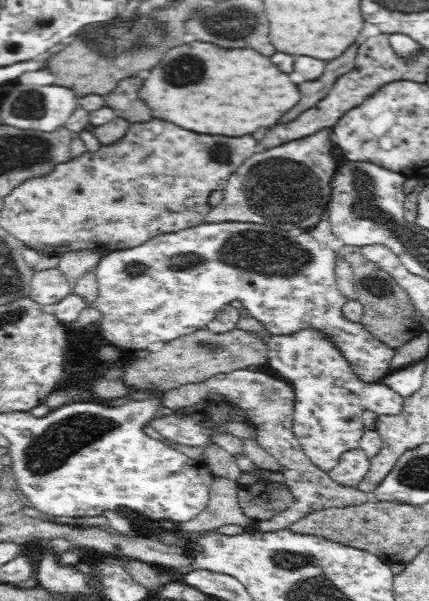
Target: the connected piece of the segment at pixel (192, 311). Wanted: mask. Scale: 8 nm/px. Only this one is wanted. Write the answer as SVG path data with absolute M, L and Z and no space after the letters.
M237 221L205 222L197 227L181 230L177 233L155 236L146 244L137 245L135 248L102 254L98 267L95 267L99 295L94 301L94 307L101 312L102 317L95 327L100 331L104 341L119 347L122 351L148 349L150 343L156 343L156 341L169 342L176 338L191 334L193 331L206 328L206 325L208 325L208 323L216 317L216 314L228 305L230 301L238 299L238 301L248 301L248 303L242 303L244 311L249 316L252 316L254 320L258 320L263 324L272 335L296 333L297 330L304 329L305 327L326 331L338 346L340 352L344 354L344 357L352 366L352 371L360 380L368 383L378 382L393 370L390 362L394 357L396 348L389 348L385 343L376 339L376 336L370 333L361 322L354 323L353 321L348 321L341 315L342 307L347 303L347 299L345 299L340 293L340 290L338 290L336 273L334 272L334 259L336 259L334 255L337 255L337 253L334 253L332 249L328 249L326 243L316 241L309 232L297 231L296 229L280 230L268 225L256 223L241 223Z

